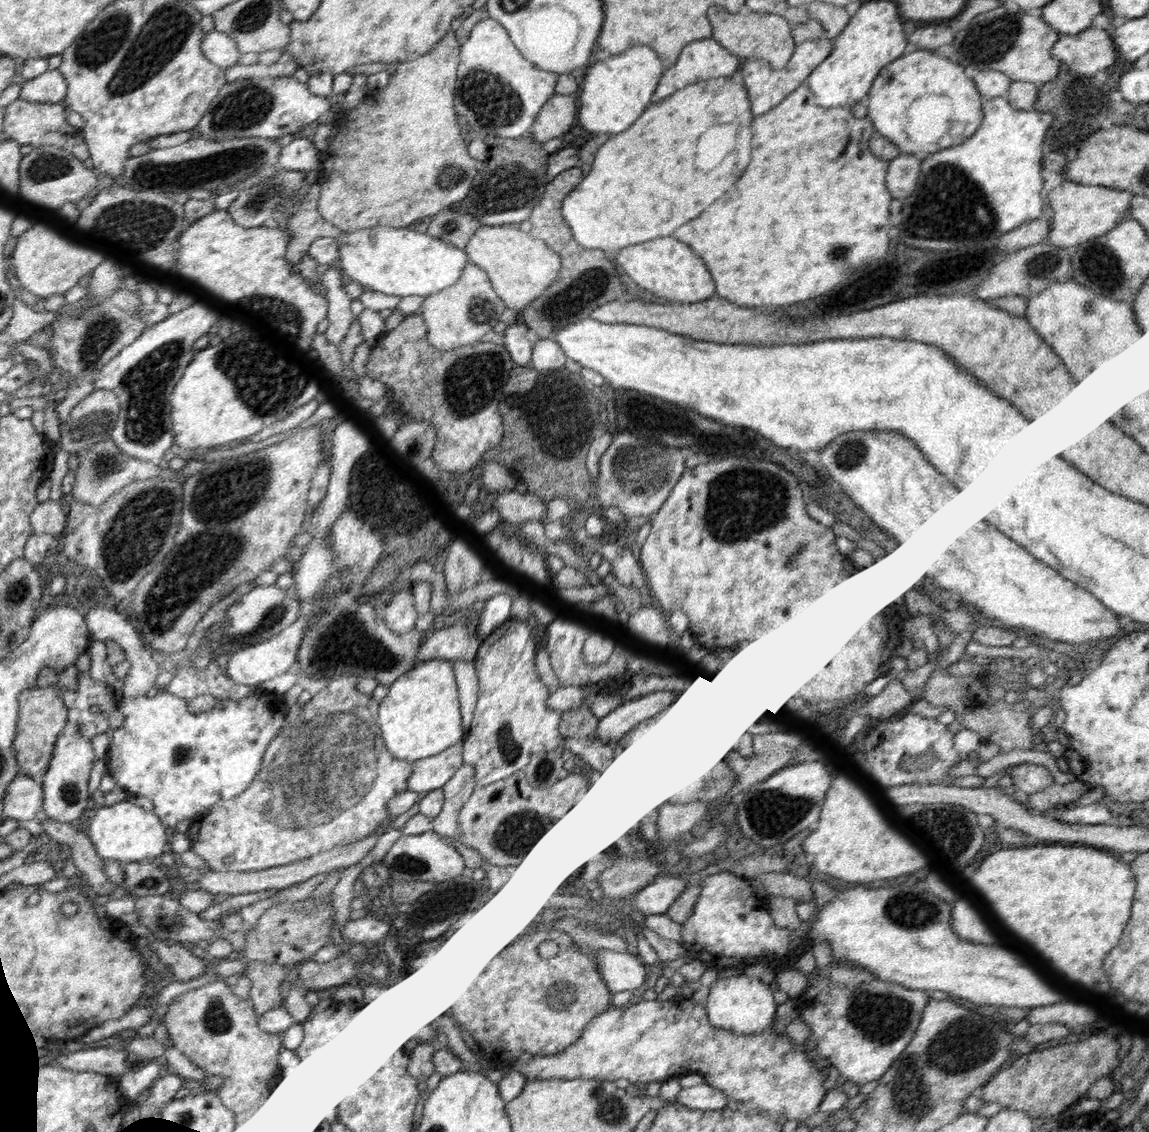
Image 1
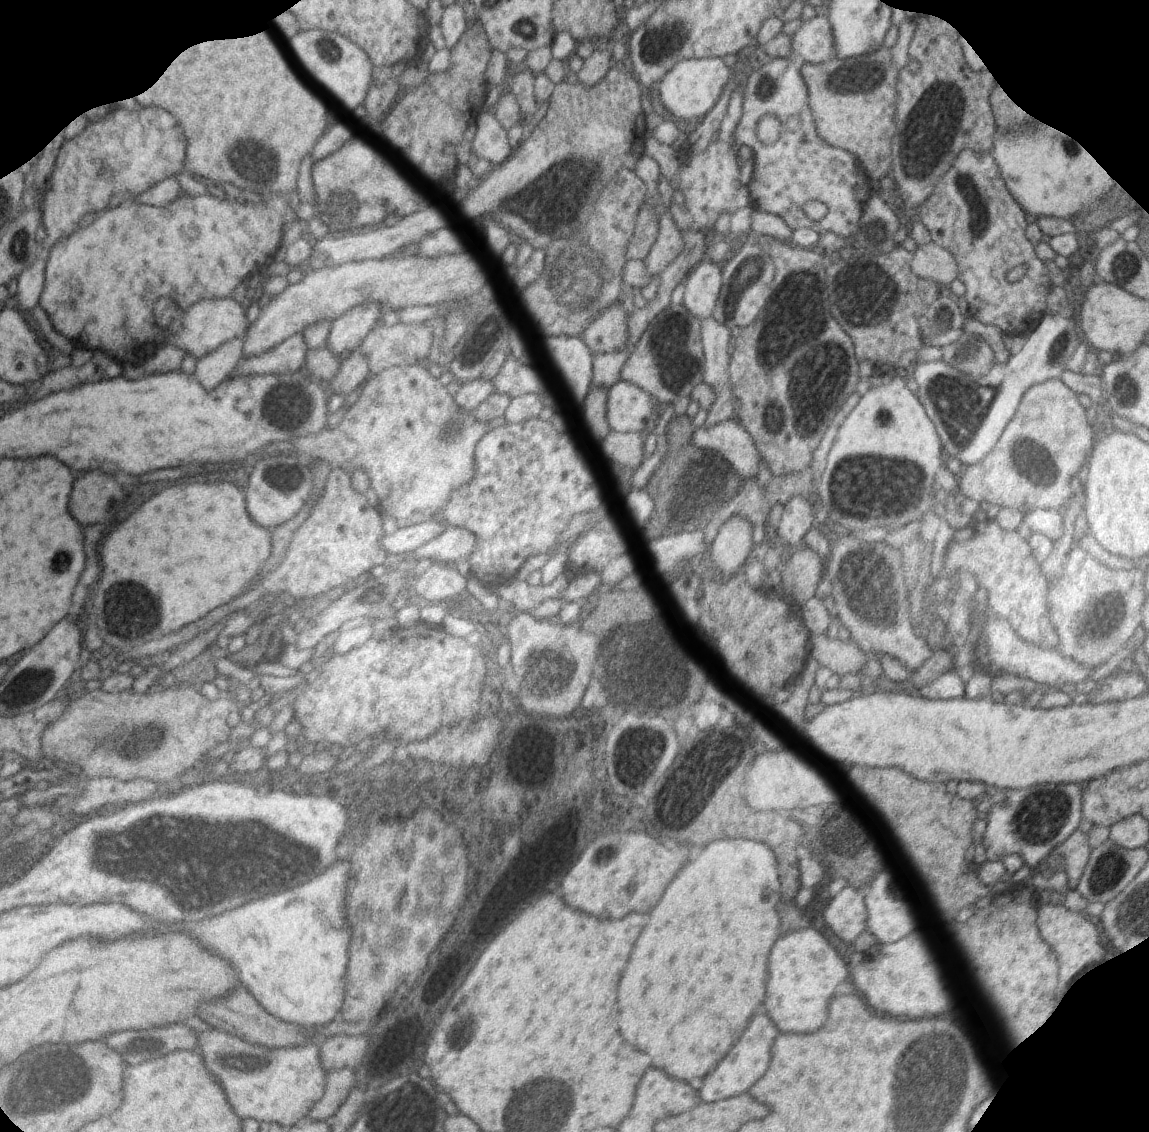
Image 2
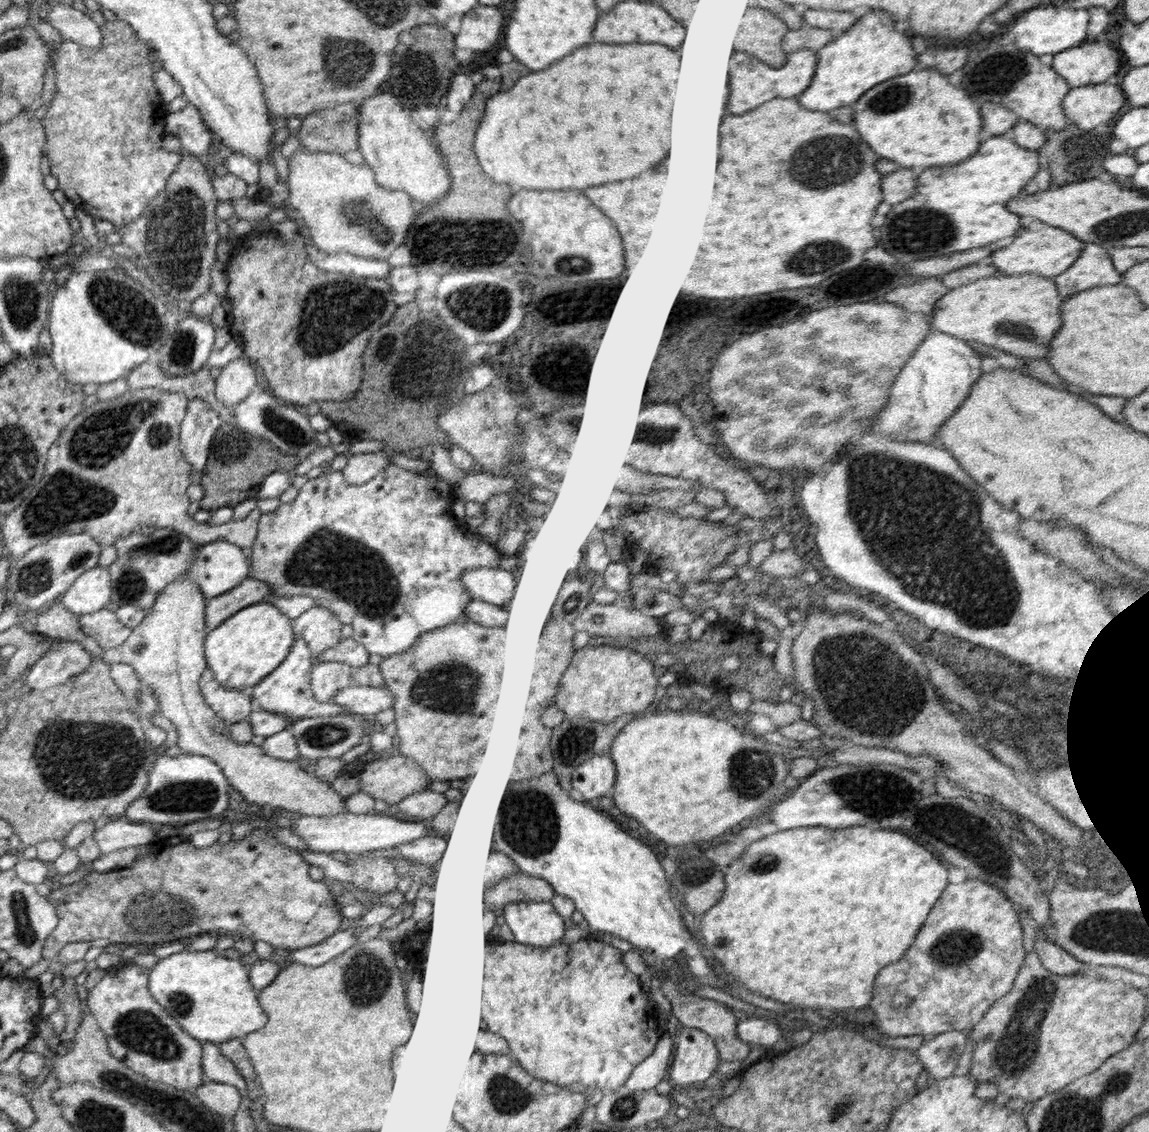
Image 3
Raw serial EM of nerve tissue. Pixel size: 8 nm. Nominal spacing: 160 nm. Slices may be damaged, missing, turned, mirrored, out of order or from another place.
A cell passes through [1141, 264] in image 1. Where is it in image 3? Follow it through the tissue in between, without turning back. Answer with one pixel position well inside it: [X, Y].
[1094, 269]

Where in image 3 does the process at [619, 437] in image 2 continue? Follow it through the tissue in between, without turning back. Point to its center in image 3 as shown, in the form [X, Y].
[123, 465]

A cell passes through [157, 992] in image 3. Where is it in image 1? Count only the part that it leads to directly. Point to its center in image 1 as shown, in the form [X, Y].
[465, 1117]

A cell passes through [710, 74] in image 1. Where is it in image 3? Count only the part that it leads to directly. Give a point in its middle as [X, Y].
[638, 22]

